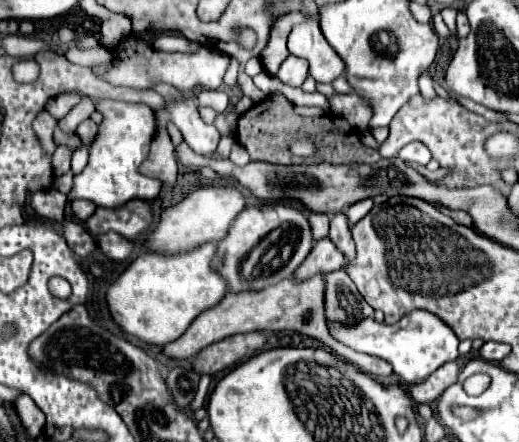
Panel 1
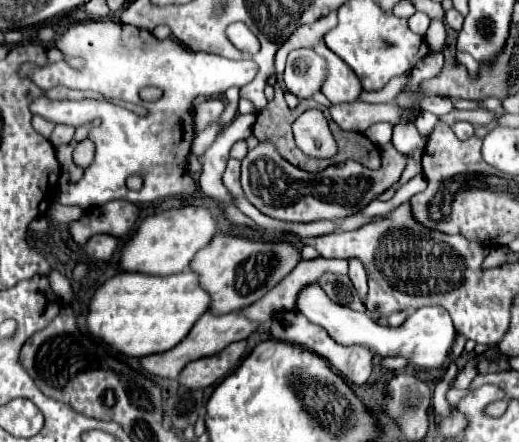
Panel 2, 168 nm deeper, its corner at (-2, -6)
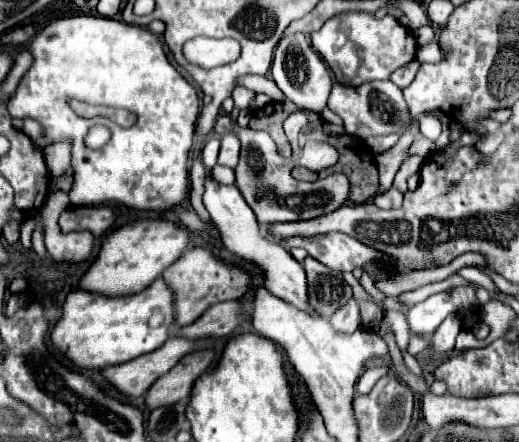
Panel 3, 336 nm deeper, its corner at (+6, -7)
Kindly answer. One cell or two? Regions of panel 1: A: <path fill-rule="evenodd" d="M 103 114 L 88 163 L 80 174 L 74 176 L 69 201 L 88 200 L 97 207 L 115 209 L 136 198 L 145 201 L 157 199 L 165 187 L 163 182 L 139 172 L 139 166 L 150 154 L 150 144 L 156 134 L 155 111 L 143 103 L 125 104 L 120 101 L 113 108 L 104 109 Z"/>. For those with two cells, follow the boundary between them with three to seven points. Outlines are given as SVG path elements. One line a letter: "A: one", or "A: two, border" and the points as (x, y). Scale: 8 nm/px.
A: one

